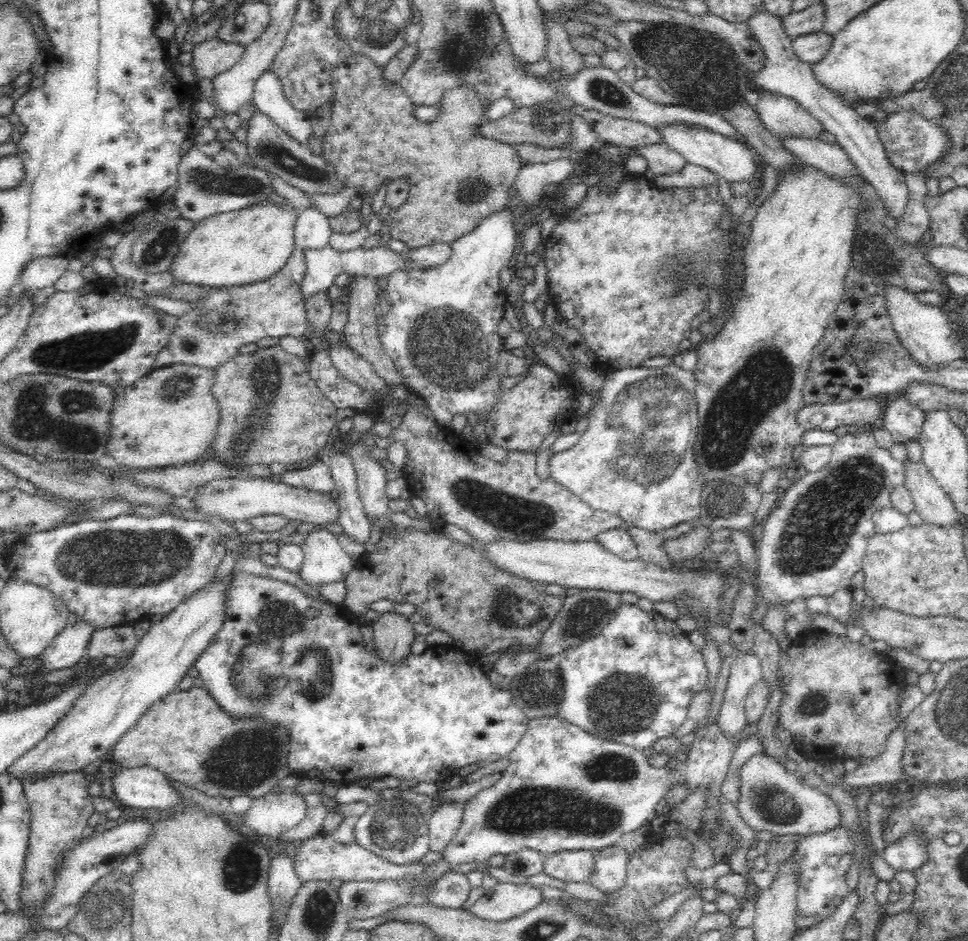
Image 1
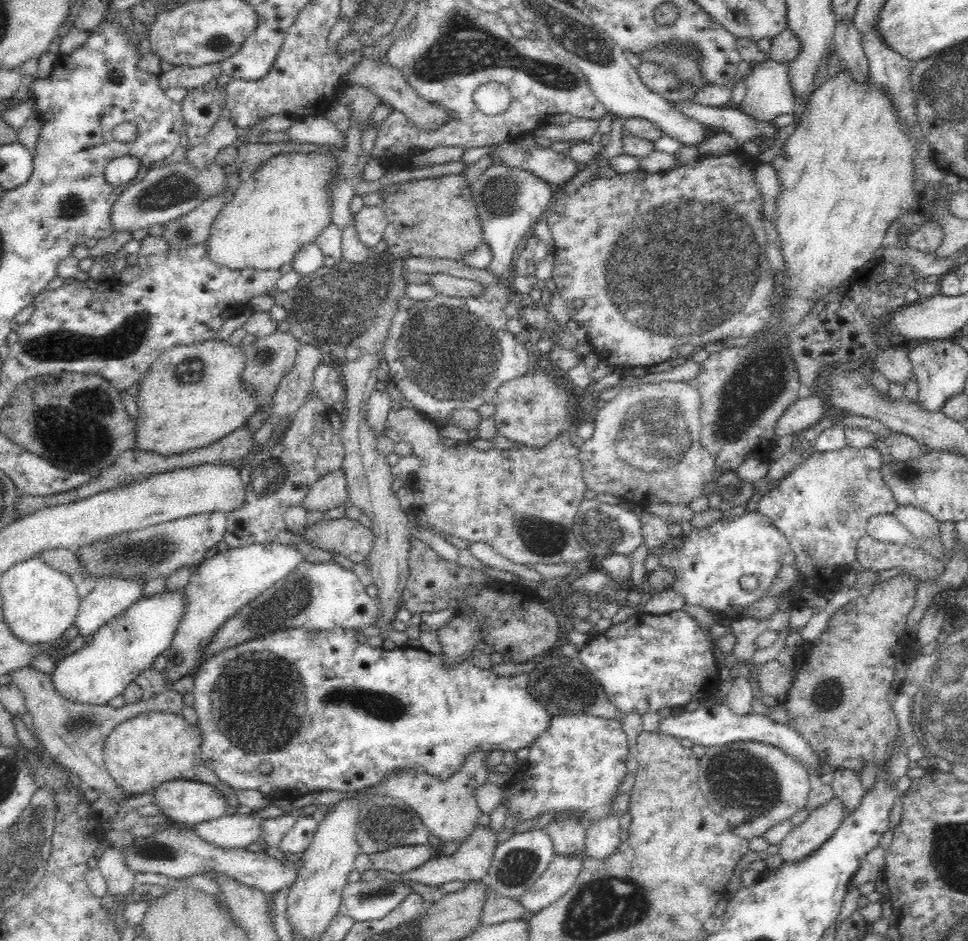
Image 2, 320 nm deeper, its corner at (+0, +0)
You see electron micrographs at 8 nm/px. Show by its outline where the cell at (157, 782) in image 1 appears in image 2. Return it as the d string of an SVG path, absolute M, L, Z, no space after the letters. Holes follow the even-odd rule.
M176 779L163 782L154 790L155 803L173 824L192 826L226 814L226 797L212 785Z

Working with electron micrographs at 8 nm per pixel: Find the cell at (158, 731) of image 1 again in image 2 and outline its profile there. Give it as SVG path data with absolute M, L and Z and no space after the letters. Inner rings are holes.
M148 712L115 726L104 740L103 759L110 776L130 796L150 792L166 781L186 779L212 785L226 797L230 806L236 806L234 789L220 781L202 761L200 736L199 727L190 725L183 716Z

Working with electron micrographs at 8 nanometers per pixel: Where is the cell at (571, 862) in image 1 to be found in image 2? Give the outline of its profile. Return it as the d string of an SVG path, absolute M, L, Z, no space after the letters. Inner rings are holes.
M551 818L545 821L545 827L556 854L585 854L585 823L572 818Z

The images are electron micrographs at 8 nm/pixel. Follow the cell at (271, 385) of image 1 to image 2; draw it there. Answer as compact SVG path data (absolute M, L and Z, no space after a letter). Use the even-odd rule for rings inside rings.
M278 329L264 338L257 338L256 342L242 348L245 354L245 364L242 372L243 382L246 382L249 388L255 390L257 406L262 406L265 414L270 408L270 400L276 392L276 386L294 368L295 358L301 346L302 343L291 332Z

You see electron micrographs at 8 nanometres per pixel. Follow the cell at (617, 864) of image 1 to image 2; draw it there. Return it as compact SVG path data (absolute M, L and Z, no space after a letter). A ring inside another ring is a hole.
M606 814L604 818L592 820L585 827L585 854L594 859L606 859L612 855L616 847L621 843L618 834L620 834L620 825L618 815Z

